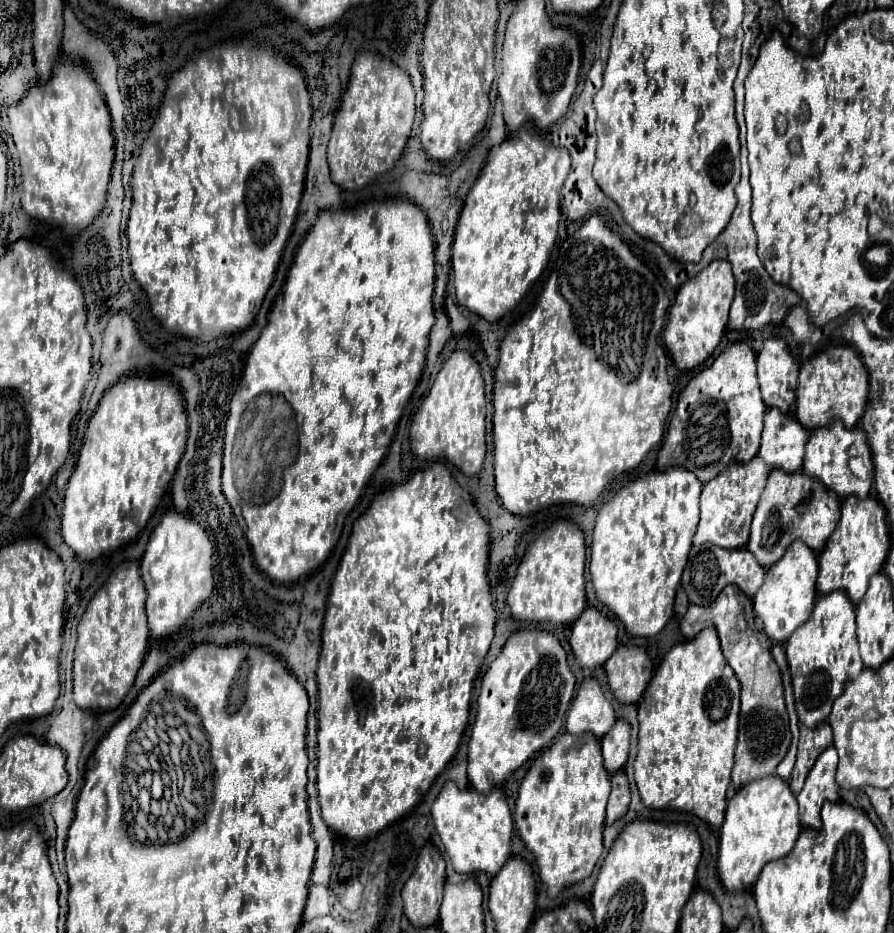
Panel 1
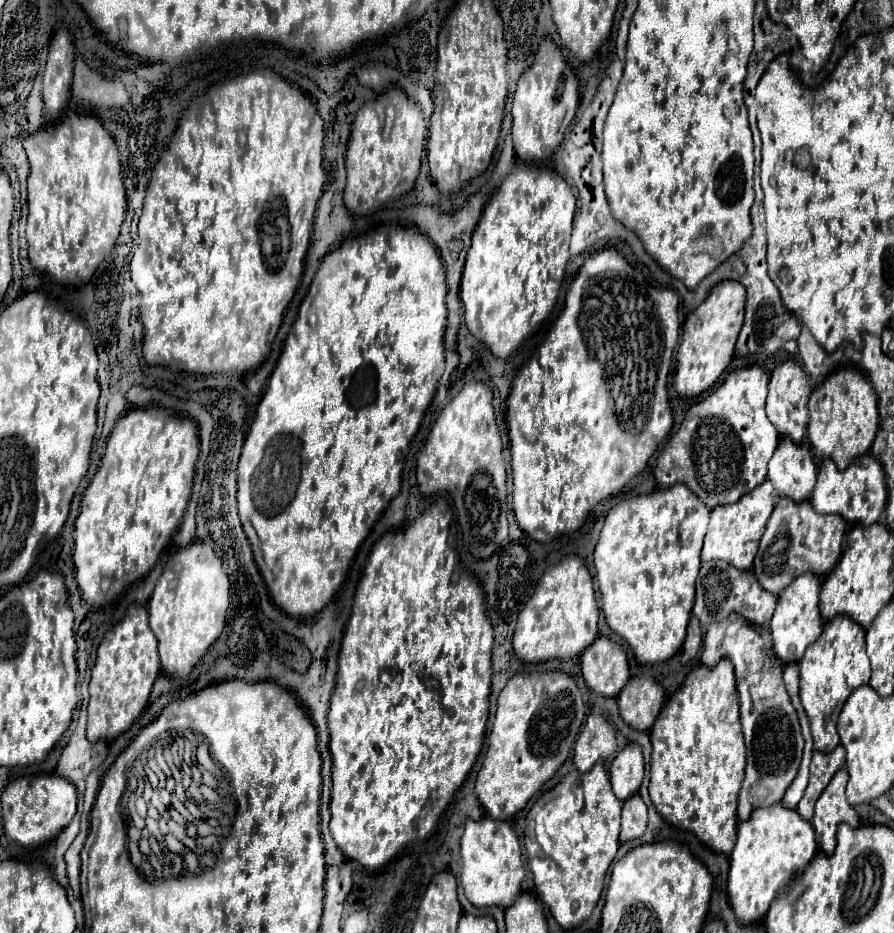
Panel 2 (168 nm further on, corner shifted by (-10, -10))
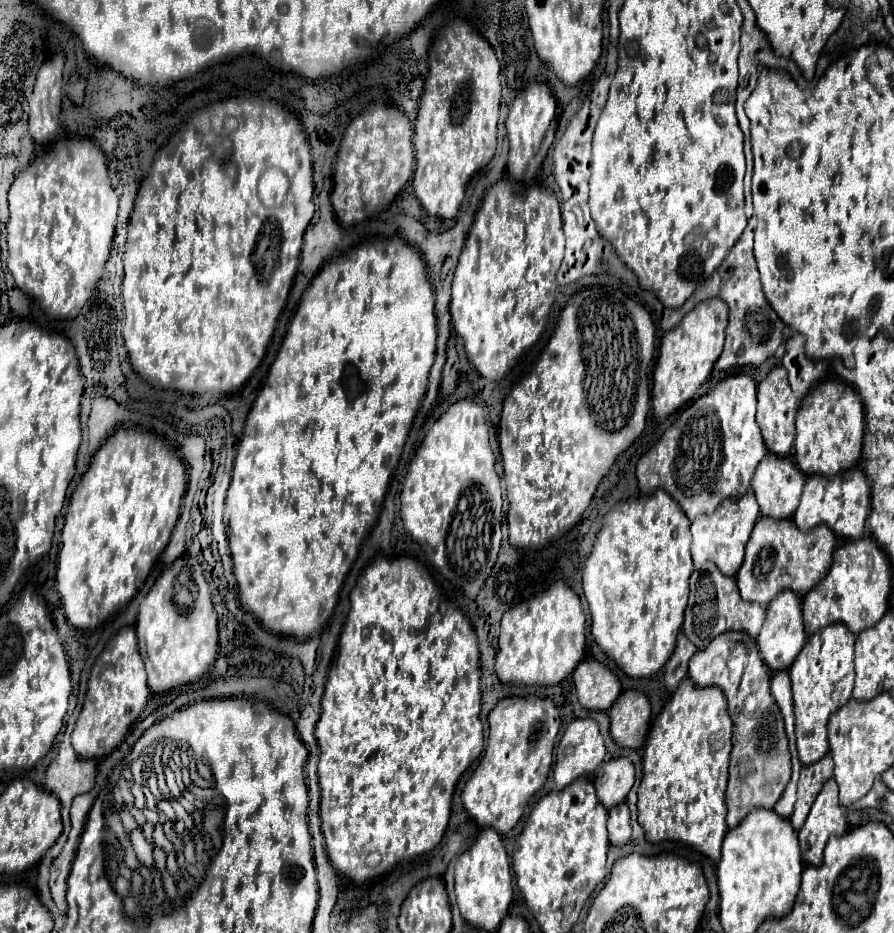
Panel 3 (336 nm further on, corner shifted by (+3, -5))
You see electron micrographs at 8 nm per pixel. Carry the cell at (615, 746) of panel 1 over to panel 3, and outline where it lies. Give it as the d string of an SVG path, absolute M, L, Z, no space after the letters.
M627 756L611 758L603 764L603 768L595 774L595 790L605 808L613 808L615 804L625 802L635 780L633 762Z

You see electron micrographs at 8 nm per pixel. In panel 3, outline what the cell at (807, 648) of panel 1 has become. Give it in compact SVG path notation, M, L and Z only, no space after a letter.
M829 624L807 638L803 652L789 668L793 706L795 706L795 736L797 750L803 764L811 764L829 752L827 720L839 706L843 706L853 692L853 648L857 636L843 624Z

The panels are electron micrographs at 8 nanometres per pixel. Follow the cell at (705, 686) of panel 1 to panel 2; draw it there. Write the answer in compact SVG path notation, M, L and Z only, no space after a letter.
M722 659L714 669L698 665L692 669L676 691L676 695L660 711L652 731L652 771L650 771L650 797L656 811L672 825L694 833L714 853L730 855L736 843L736 803L738 791L744 779L746 745L740 727L738 693L736 693L734 669L728 659Z

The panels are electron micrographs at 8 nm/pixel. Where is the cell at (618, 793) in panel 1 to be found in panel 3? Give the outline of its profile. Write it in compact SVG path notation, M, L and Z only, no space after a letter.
M625 802L609 810L607 830L609 830L609 842L613 846L623 846L631 838L631 814Z

